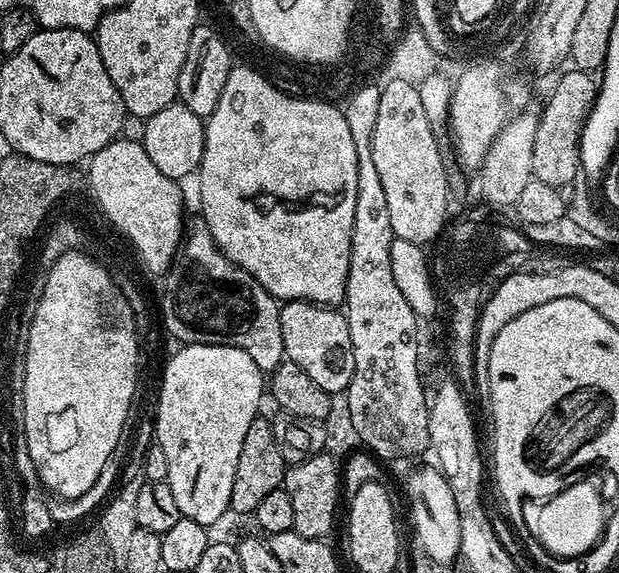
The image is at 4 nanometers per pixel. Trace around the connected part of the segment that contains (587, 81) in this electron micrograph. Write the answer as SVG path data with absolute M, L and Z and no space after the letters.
M575 68L565 69L560 76L561 78L553 84L552 91L549 92L548 99L544 102L544 110L539 111L538 128L534 132L532 177L542 184L568 188L582 174L580 141L584 135L586 120L596 103L598 82L589 71Z

